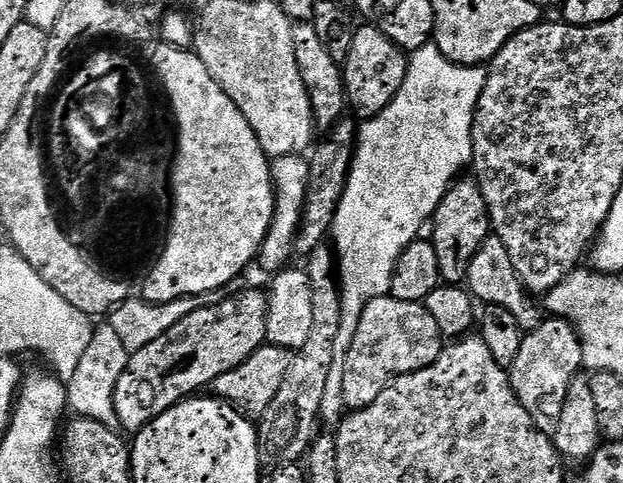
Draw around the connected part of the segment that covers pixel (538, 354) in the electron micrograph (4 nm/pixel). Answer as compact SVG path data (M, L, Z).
M546 317L522 337L519 356L515 356L515 364L508 366L507 373L519 404L531 416L538 430L553 434L567 398L568 386L582 366L578 333L574 325L563 318Z

